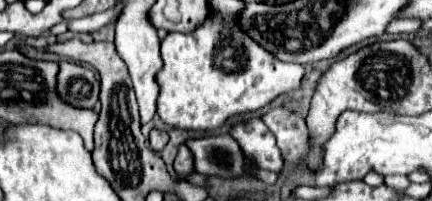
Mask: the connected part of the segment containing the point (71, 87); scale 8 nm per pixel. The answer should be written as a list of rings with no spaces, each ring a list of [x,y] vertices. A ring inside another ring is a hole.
[[[62,60],[56,76],[56,92],[60,100],[74,108],[94,108],[100,94],[100,82],[90,68]]]

